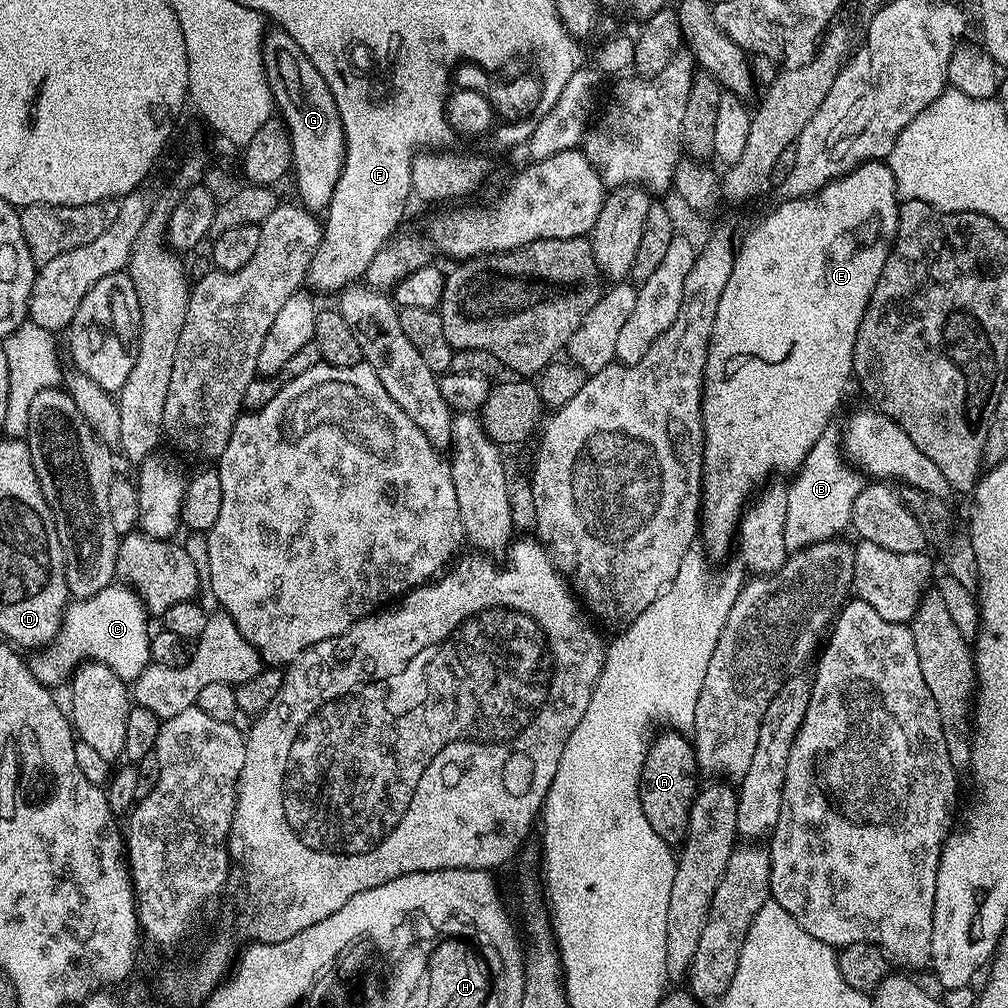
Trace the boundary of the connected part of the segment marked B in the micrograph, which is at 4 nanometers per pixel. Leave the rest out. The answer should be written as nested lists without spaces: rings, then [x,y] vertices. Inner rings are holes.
[[[833,422],[822,430],[822,438],[814,442],[814,450],[810,450],[804,465],[795,473],[793,480],[796,481],[788,488],[786,522],[791,539],[800,550],[839,537],[843,533],[840,531],[852,523],[854,498],[860,492],[862,480],[846,463],[842,451],[842,428],[838,424]]]

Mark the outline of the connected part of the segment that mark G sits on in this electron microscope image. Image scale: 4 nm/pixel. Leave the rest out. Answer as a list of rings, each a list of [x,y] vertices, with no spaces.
[[[269,31],[262,41],[262,55],[275,107],[288,125],[294,177],[303,198],[301,201],[310,210],[327,209],[344,169],[344,131],[334,94],[330,86],[326,86],[322,74],[318,74],[314,62],[306,58],[302,46],[298,46],[288,32]]]

